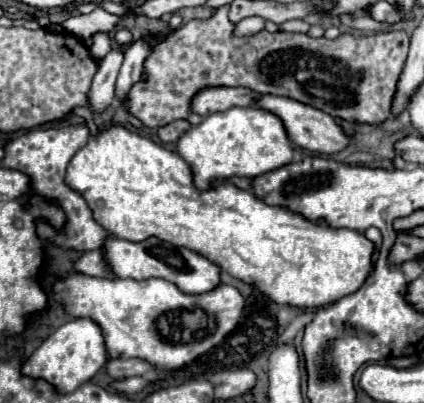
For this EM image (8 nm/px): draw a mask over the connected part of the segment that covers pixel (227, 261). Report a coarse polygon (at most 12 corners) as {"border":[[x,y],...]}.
{"border":[[125,126],[65,184],[125,240],[205,252],[277,304],[361,288],[363,234],[231,182]]}

